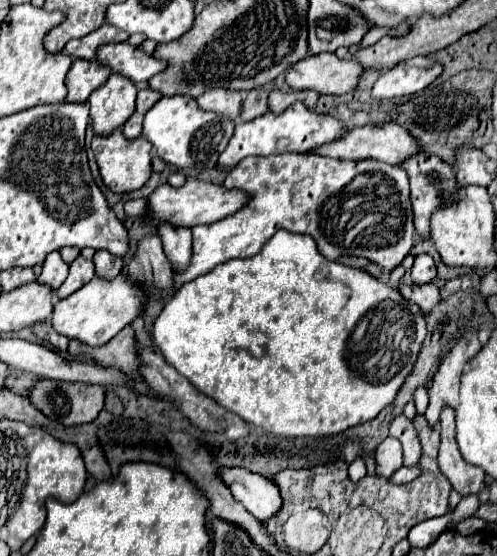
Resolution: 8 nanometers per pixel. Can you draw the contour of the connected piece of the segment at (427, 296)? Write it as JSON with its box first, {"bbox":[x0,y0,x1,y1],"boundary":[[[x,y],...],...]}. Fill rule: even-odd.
{"bbox":[398,282,442,314],"boundary":[[[432,282],[430,284],[422,284],[422,286],[416,286],[416,284],[412,284],[412,286],[398,286],[398,290],[410,302],[416,302],[422,308],[422,312],[426,312],[426,314],[432,312],[442,302],[438,286],[432,284]]]}

